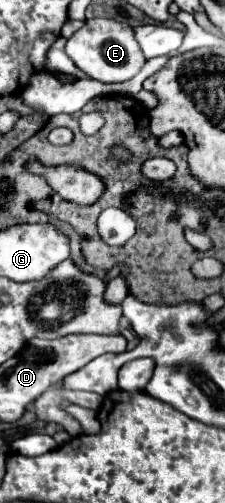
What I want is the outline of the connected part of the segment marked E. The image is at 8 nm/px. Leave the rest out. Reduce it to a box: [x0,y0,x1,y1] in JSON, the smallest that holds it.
[66,18,146,84]

